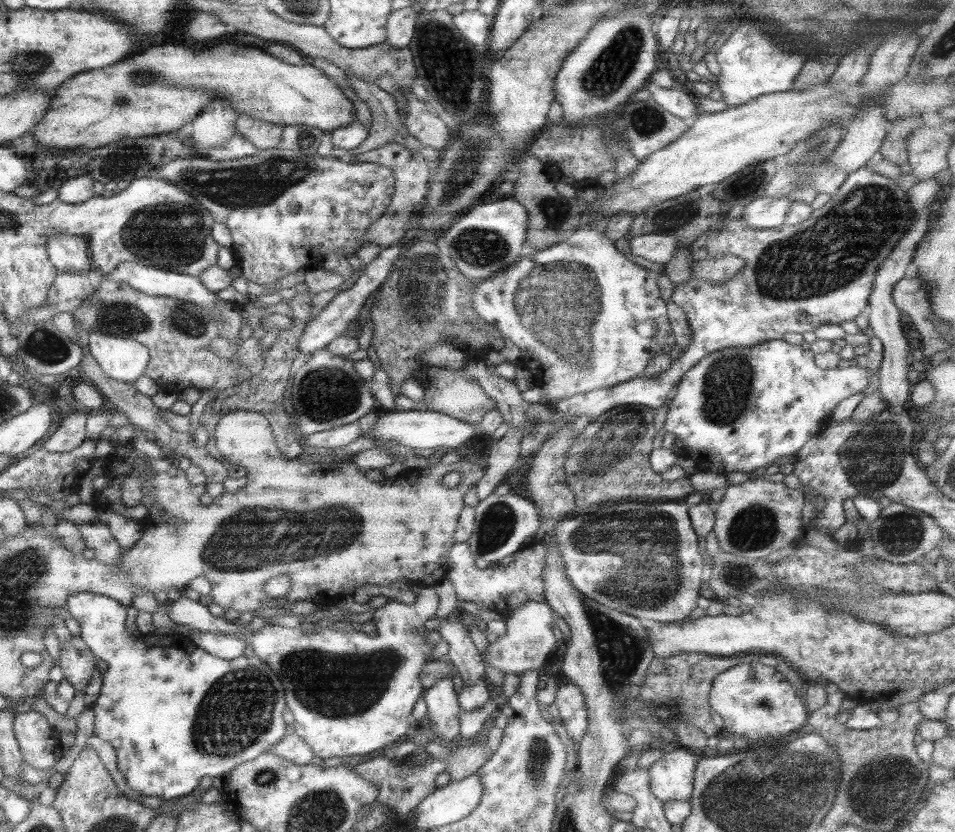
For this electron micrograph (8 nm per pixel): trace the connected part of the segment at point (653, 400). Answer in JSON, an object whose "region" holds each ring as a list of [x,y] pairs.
{"region":[[[861,166],[850,172],[831,196],[829,202],[811,212],[807,220],[794,226],[780,225],[769,230],[754,230],[748,228],[741,217],[733,220],[714,234],[705,234],[694,238],[689,247],[692,261],[712,260],[717,256],[731,254],[743,262],[743,267],[726,282],[710,284],[704,280],[690,278],[684,284],[675,285],[669,298],[675,306],[679,306],[685,314],[691,331],[691,342],[684,352],[671,360],[669,367],[659,373],[659,376],[645,377],[641,374],[627,382],[599,389],[591,389],[577,393],[571,397],[558,400],[553,404],[558,422],[574,420],[577,416],[597,418],[601,412],[622,404],[643,405],[647,408],[659,408],[665,402],[669,390],[684,373],[695,366],[703,356],[723,348],[751,347],[769,340],[780,340],[783,334],[791,332],[803,334],[812,331],[817,326],[853,321],[855,316],[865,313],[867,296],[879,266],[886,260],[887,254],[905,235],[912,220],[910,202],[904,188],[895,180],[888,179],[872,171],[867,166]]]}

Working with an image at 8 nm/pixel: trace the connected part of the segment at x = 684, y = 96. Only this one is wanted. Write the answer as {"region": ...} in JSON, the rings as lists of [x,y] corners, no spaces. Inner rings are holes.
{"region":[[[681,87],[659,89],[650,94],[649,98],[655,101],[655,104],[662,106],[665,112],[690,122],[698,113],[698,106],[685,90]]]}

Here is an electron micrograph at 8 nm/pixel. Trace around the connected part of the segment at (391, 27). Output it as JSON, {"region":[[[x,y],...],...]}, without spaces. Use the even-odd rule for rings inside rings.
{"region":[[[411,7],[389,12],[385,22],[385,43],[393,48],[407,47],[413,36],[417,11]]]}

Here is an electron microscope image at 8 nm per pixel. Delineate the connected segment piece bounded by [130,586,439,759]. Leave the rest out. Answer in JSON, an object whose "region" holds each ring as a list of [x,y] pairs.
{"region":[[[421,586],[413,604],[406,605],[389,600],[379,609],[372,611],[374,636],[361,631],[335,629],[332,623],[324,622],[300,624],[292,628],[265,624],[261,629],[251,631],[248,625],[237,625],[211,615],[207,607],[197,601],[181,596],[174,602],[169,602],[162,596],[147,591],[135,593],[130,606],[139,612],[165,614],[173,624],[188,626],[189,629],[199,632],[235,636],[237,640],[253,648],[252,656],[257,656],[261,662],[265,662],[266,668],[273,671],[280,680],[286,708],[293,717],[290,726],[295,730],[296,736],[309,746],[315,757],[329,759],[337,756],[363,756],[375,751],[380,753],[408,738],[413,705],[422,698],[424,692],[419,683],[419,673],[423,664],[430,661],[429,653],[434,647],[427,641],[428,631],[423,629],[423,623],[435,614],[438,602],[439,598],[430,586]]]}

